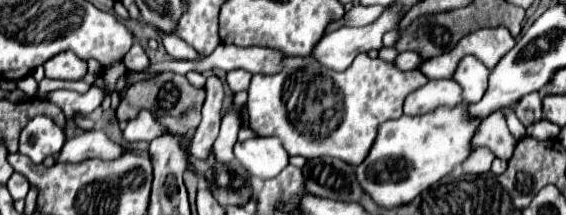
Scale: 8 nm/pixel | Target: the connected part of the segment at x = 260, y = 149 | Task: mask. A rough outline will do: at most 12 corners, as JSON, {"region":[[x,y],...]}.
{"region":[[278,138],[236,142],[234,158],[248,176],[274,178],[288,166]]}

